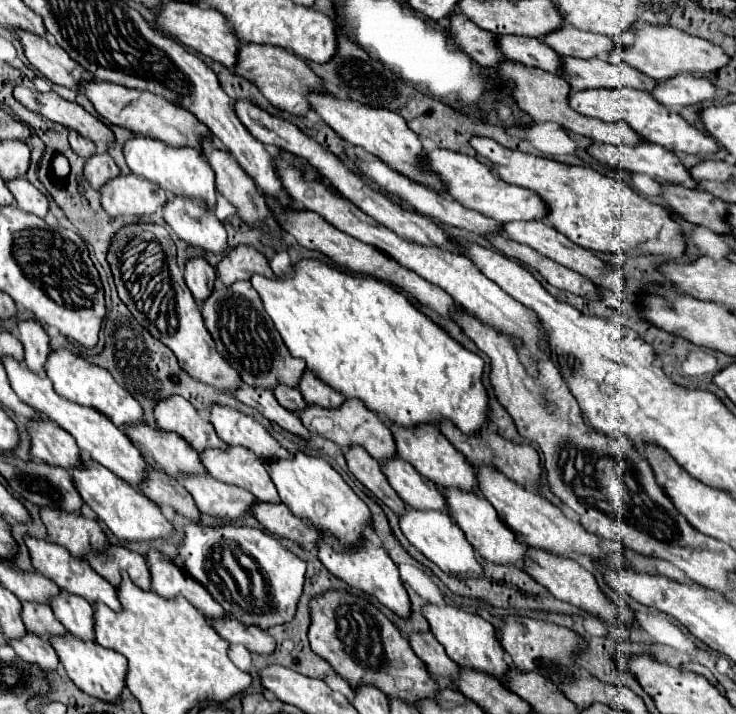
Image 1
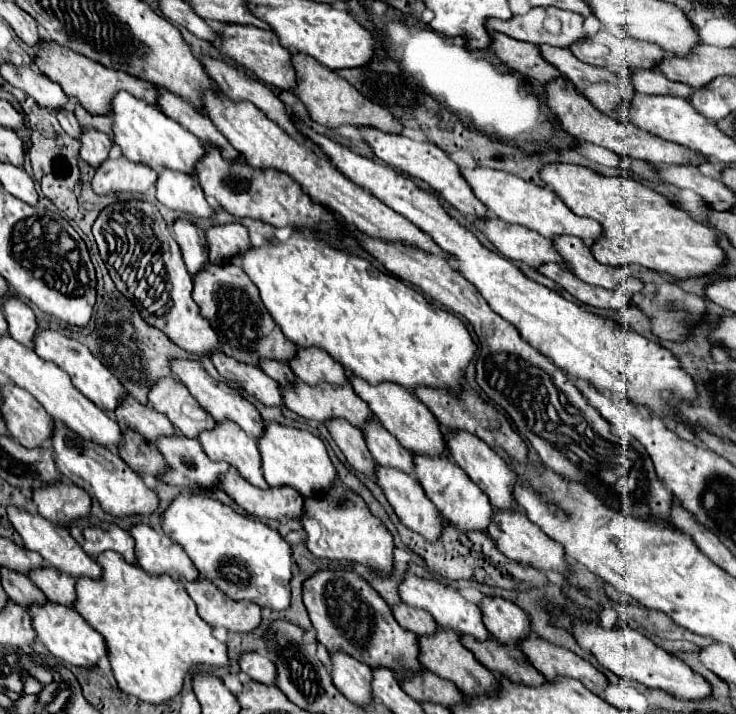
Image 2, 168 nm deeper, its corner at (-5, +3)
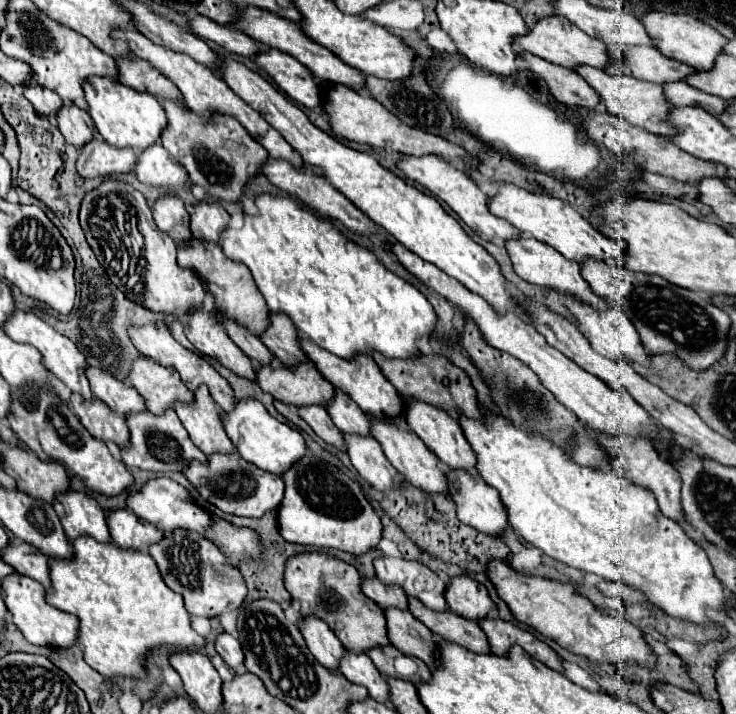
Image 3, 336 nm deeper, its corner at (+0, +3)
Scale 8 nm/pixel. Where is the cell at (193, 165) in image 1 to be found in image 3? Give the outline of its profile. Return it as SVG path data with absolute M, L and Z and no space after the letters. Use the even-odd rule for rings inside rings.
M90 78L84 86L88 112L94 120L98 134L116 148L132 148L144 152L148 146L158 144L166 128L166 112L162 104L148 94L140 94L110 78Z

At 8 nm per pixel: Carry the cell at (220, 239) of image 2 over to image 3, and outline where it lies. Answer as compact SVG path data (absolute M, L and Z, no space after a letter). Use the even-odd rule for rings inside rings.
M198 204L192 212L192 234L202 242L220 242L222 232L228 228L230 214L220 204Z

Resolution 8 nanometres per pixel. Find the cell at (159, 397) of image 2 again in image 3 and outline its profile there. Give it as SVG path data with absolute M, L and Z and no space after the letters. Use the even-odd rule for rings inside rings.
M144 356L134 362L128 384L138 390L154 414L164 414L176 402L194 402L194 394L184 386L176 370L158 366Z

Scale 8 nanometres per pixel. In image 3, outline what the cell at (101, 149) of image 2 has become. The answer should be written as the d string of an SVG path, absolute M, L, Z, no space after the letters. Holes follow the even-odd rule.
M76 104L62 106L56 114L56 120L66 142L76 146L78 150L82 150L82 146L86 146L94 138L94 122L90 114Z

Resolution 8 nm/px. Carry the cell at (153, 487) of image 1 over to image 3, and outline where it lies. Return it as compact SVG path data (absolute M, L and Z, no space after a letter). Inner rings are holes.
M72 394L70 398L72 410L80 418L82 426L98 440L102 442L114 442L120 448L126 448L130 444L130 430L126 424L126 418L120 414L114 414L102 400L94 398L86 402L82 396Z

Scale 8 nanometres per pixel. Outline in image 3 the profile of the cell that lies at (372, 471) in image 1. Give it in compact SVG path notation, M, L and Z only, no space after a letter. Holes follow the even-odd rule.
M308 406L308 408L298 408L298 414L312 426L312 430L328 444L336 446L336 448L344 448L344 434L338 430L338 426L334 426L330 414L326 412L326 408L322 406Z

